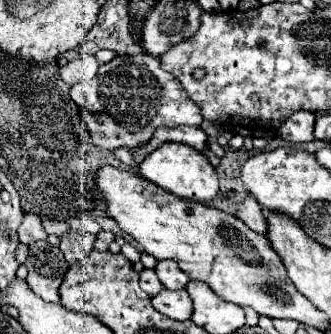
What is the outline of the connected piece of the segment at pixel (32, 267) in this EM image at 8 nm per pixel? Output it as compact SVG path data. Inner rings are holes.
M38 240L36 244L28 244L28 258L26 258L28 276L26 282L46 302L60 302L58 288L68 272L70 264L66 264L58 246L48 244L46 240Z

